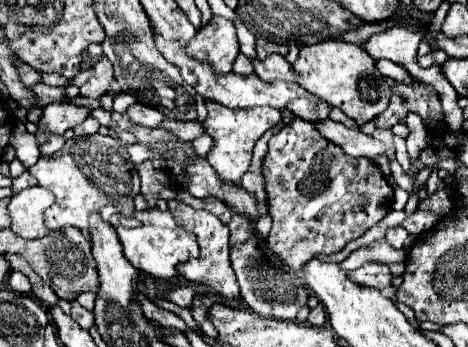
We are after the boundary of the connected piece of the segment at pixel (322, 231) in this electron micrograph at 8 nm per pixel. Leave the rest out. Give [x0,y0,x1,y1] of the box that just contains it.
[262,117,394,271]

